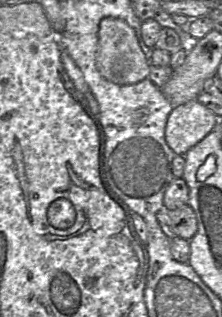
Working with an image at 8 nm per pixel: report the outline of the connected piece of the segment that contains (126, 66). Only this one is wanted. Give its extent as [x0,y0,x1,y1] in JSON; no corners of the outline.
[96,17,149,84]

